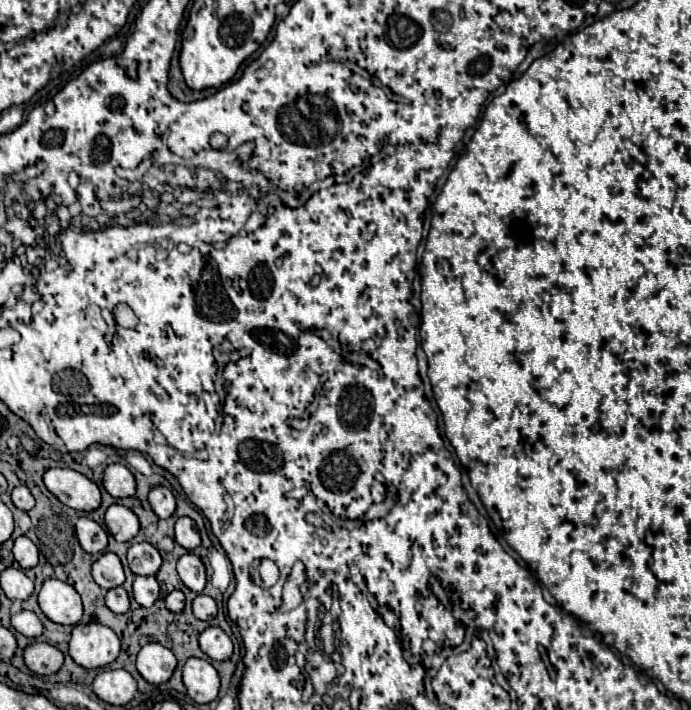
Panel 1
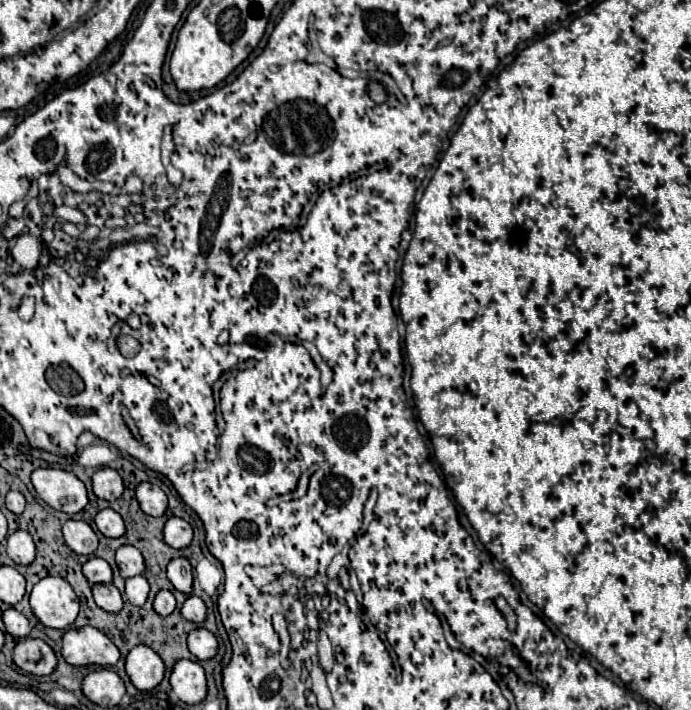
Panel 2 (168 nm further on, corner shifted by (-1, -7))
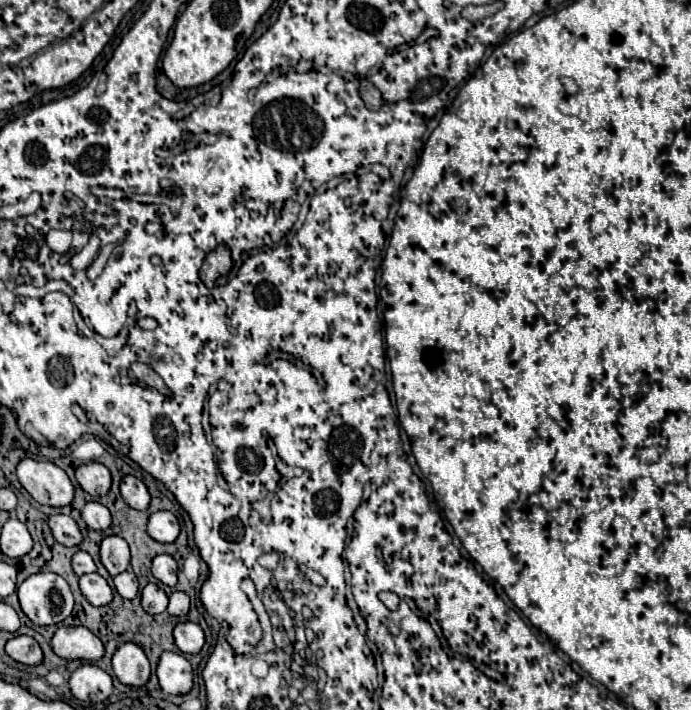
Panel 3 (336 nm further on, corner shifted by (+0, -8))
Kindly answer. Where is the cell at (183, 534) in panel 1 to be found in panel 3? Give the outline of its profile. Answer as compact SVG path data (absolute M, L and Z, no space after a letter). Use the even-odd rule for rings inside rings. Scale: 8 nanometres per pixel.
M166 510L150 514L146 530L158 542L174 542L180 534L180 526L178 526L176 516L172 512L166 512Z

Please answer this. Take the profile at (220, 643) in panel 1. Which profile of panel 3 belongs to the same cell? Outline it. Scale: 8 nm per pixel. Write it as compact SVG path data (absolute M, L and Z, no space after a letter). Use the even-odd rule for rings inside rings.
M178 622L174 626L174 644L184 652L184 654L196 654L204 646L204 632L198 624L194 622Z

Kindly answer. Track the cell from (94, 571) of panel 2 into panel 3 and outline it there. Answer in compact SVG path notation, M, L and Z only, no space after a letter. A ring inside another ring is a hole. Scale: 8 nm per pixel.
M76 550L74 556L72 556L72 570L76 572L76 576L82 576L82 574L88 574L88 572L96 572L96 564L90 558L88 552Z

